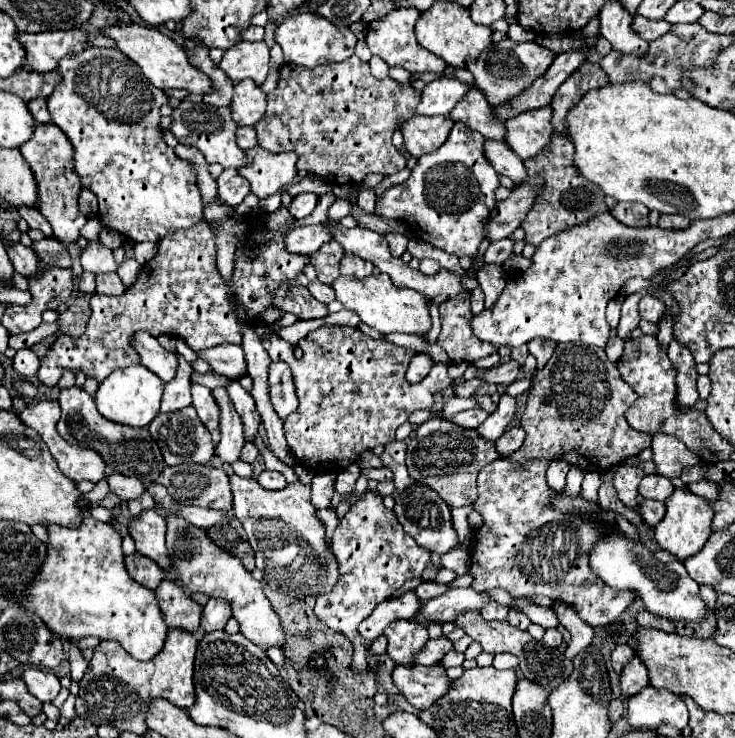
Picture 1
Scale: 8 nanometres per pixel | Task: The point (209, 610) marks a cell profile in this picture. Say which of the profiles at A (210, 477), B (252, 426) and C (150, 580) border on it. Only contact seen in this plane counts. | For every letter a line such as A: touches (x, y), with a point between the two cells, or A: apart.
A: apart
B: apart
C: apart

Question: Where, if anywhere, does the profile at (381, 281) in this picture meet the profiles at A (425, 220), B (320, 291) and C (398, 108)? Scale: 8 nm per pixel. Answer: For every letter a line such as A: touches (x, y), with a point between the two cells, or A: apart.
A: apart
B: touches (333, 291)
C: apart

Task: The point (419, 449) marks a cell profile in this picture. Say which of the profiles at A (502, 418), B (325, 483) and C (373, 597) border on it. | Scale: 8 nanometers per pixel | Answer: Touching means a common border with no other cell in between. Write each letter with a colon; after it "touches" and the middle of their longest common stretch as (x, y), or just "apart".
A: touches (483, 438)
B: apart
C: apart

